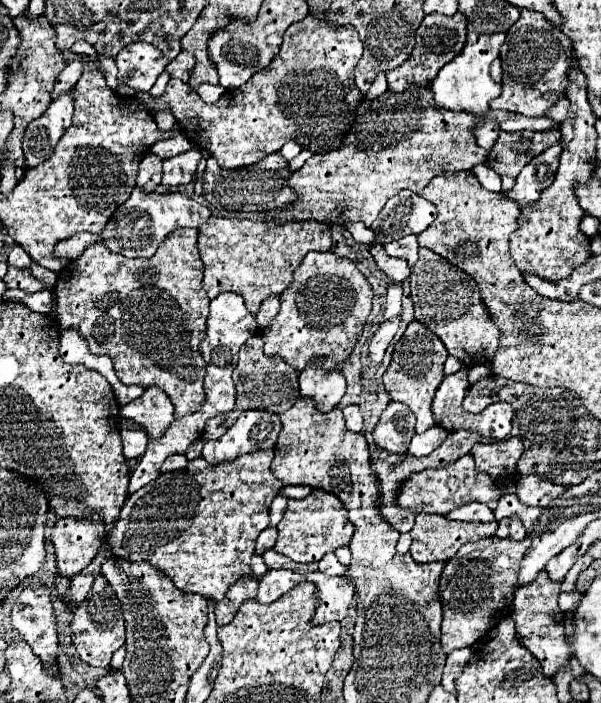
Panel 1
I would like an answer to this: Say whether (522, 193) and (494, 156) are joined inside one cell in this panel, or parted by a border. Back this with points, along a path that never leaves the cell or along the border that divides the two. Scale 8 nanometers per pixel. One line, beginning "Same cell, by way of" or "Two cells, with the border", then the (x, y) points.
Two cells, with the border (503, 192), (511, 190), (522, 168), (525, 168), (534, 156), (542, 153)

